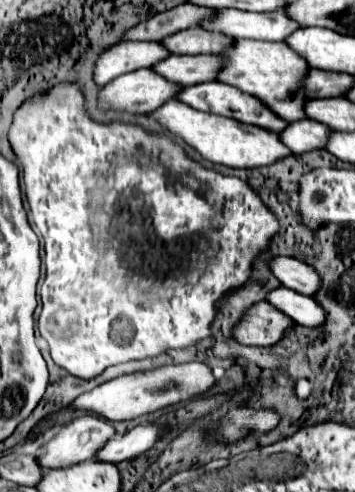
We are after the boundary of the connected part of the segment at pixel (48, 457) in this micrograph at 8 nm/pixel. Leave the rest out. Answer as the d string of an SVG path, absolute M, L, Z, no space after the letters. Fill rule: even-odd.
M82 415L78 419L74 419L70 425L64 425L62 431L58 435L54 435L48 443L46 443L46 453L40 455L40 465L46 469L62 469L68 465L76 465L88 459L94 459L98 449L104 447L112 435L114 435L114 427L110 423L106 423L102 417L98 415Z

